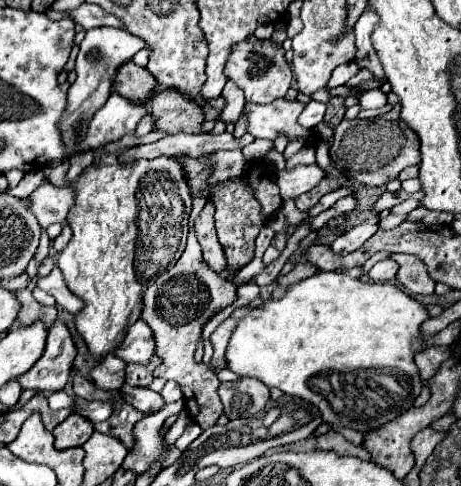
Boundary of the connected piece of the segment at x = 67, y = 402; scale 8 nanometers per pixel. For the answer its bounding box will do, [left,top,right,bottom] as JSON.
[48,390,77,413]

